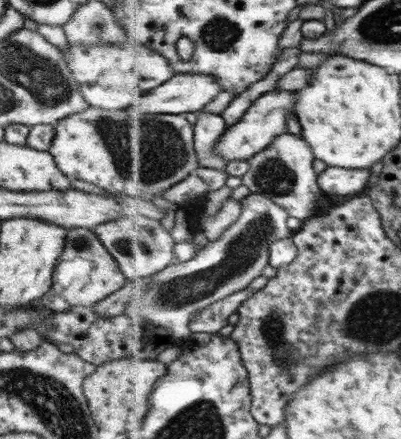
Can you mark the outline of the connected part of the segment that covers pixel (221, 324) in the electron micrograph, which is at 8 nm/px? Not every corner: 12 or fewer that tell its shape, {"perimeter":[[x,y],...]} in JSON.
{"perimeter":[[256,292],[224,298],[192,319],[192,331],[218,334]]}

